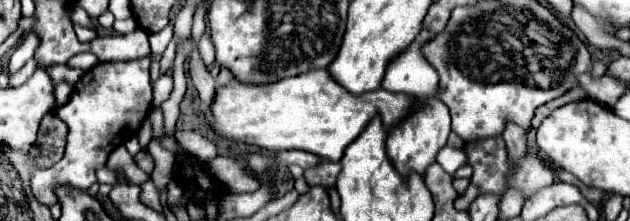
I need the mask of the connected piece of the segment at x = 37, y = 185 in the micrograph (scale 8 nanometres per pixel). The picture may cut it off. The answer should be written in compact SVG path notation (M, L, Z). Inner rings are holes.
M146 55L138 61L98 63L82 75L70 101L56 109L58 117L68 125L66 153L54 167L38 169L32 175L32 191L40 203L54 205L58 187L88 189L96 181L96 169L106 165L110 151L138 133L140 123L152 109L150 65L152 55Z

